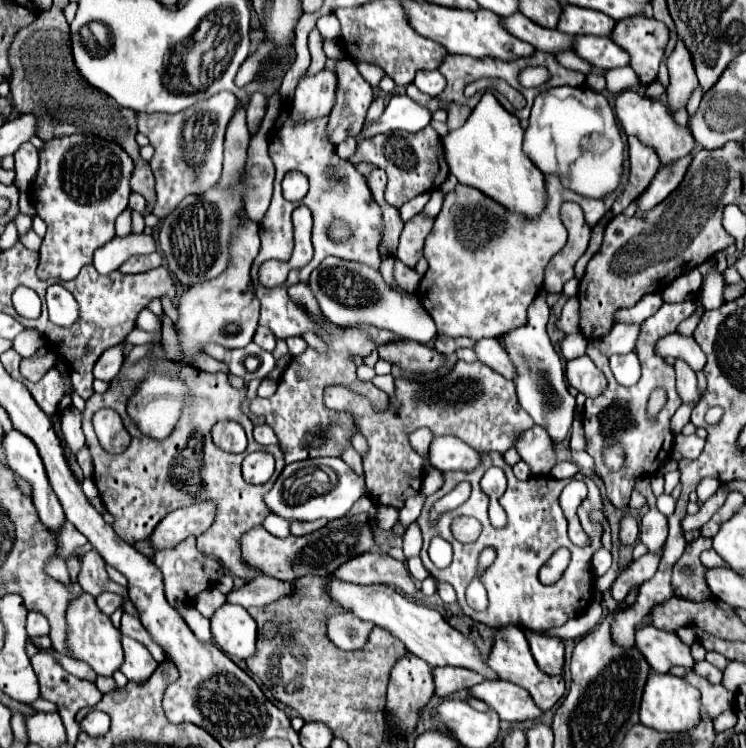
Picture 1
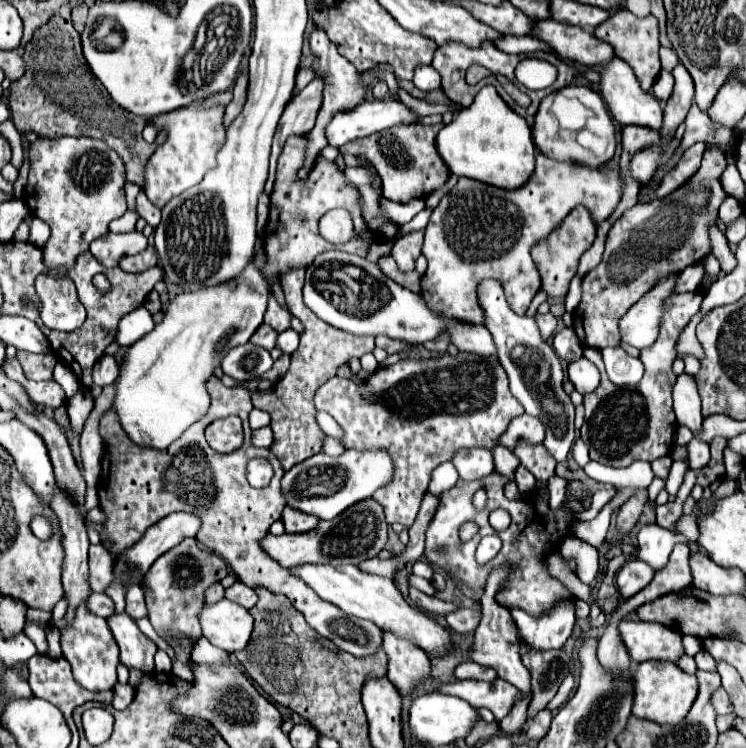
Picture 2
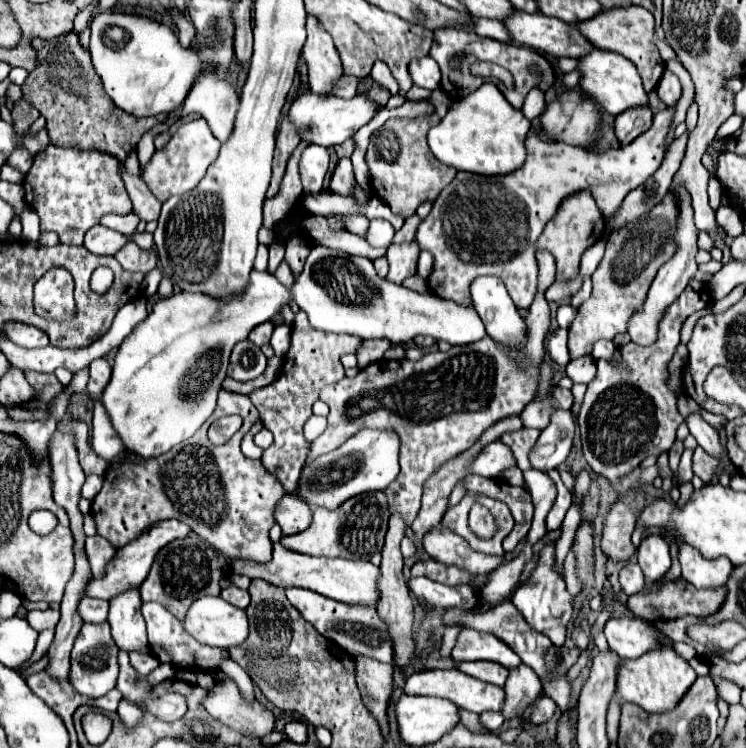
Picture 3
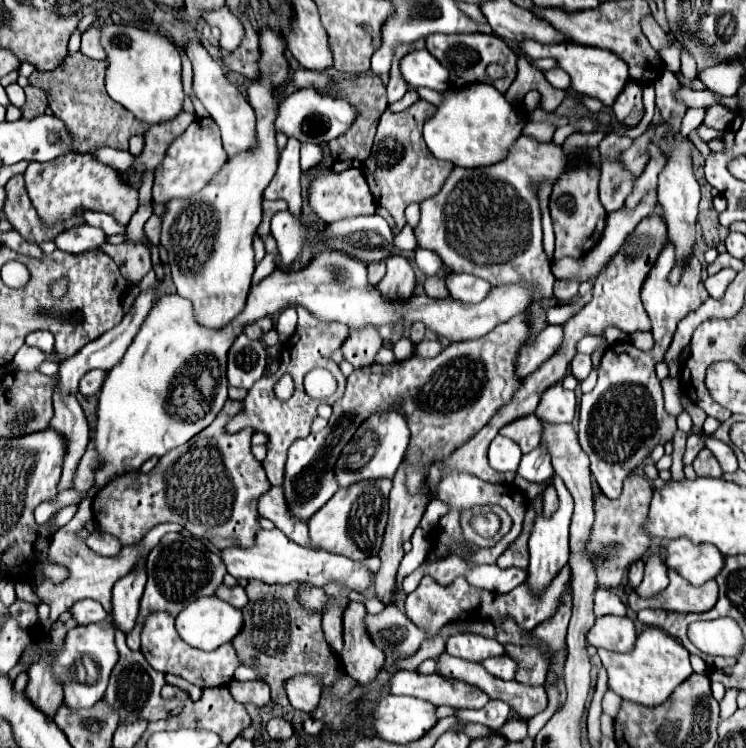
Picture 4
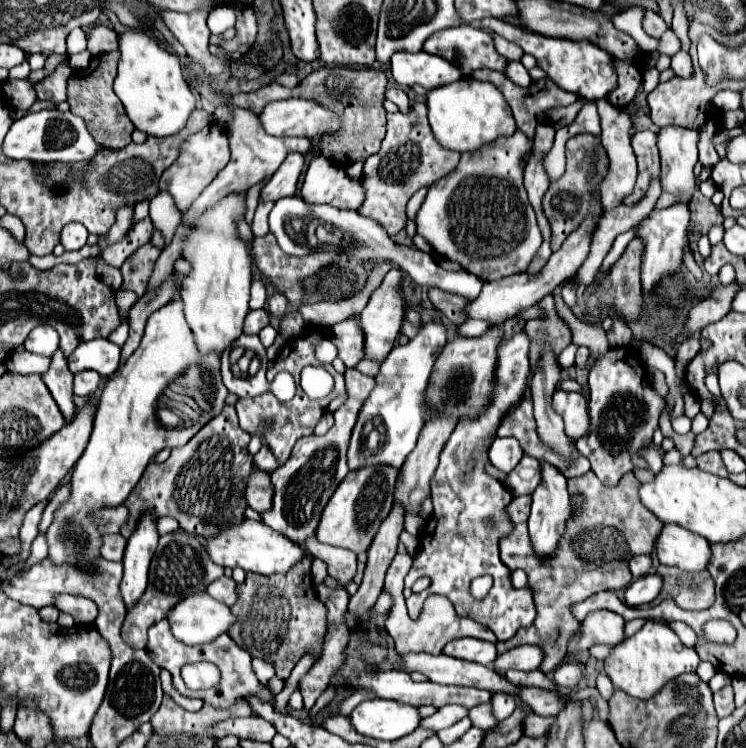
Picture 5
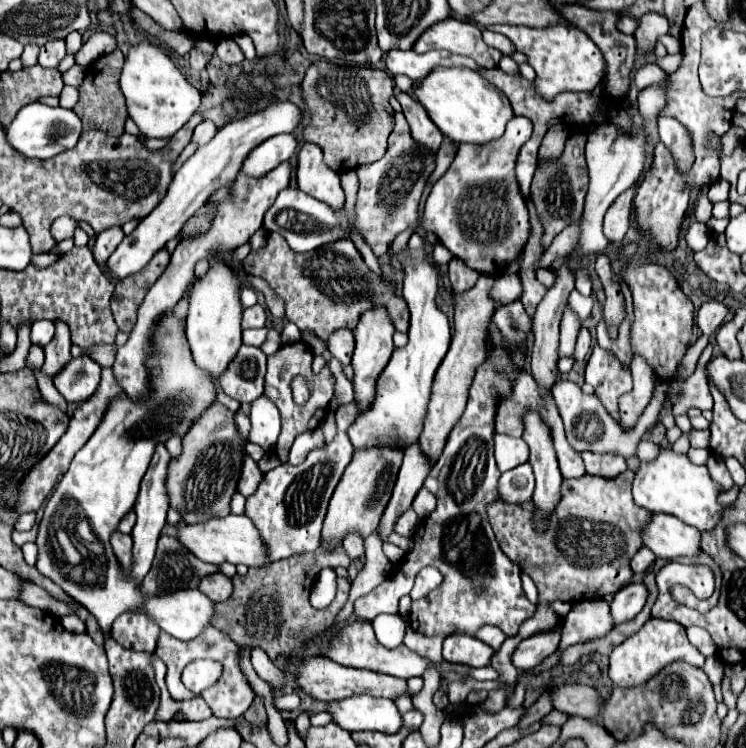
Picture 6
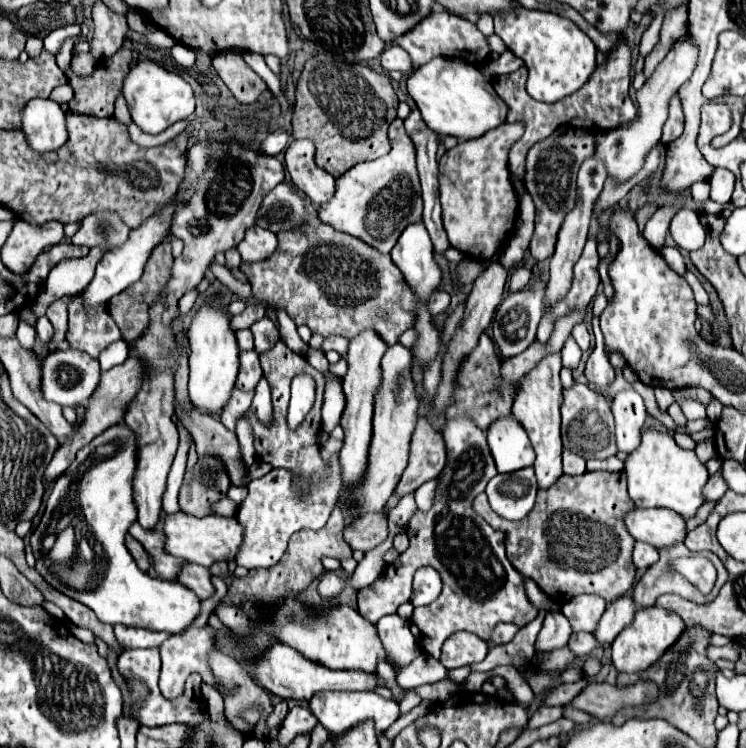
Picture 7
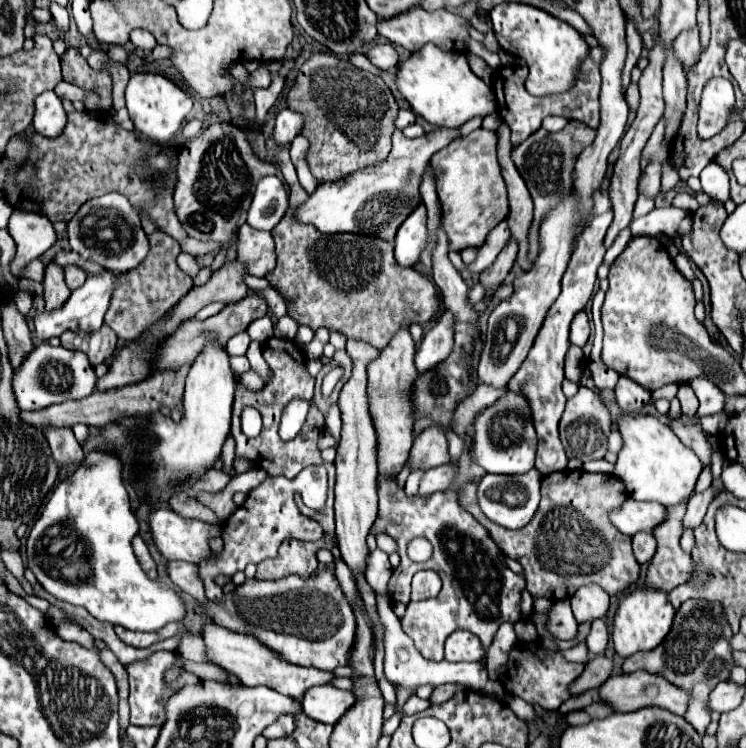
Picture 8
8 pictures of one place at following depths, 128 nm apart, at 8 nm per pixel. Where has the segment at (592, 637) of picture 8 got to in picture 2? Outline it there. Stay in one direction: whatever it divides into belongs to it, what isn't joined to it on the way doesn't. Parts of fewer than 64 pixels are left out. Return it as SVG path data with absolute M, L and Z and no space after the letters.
M658 524L642 526L638 532L638 560L646 562L652 570L662 570L676 542L687 542L687 539Z

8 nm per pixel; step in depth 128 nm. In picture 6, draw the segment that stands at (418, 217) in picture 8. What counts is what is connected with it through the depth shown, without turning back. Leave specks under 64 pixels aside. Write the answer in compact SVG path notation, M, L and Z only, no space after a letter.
M414 232L406 248L396 254L404 268L402 296L410 308L410 330L408 330L410 340L404 348L394 350L388 366L380 374L380 380L376 384L376 400L372 408L348 428L348 436L354 448L366 448L368 444L378 444L378 446L390 444L390 446L406 448L422 432L422 422L430 400L430 386L450 346L448 318L438 310L434 300L438 292L440 276L434 262L428 258L424 246L426 246L424 238L418 232Z

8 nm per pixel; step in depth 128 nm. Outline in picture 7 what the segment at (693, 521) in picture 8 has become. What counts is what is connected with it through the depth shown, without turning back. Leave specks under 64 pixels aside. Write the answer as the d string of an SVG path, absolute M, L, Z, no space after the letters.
M718 472L718 474L710 476L710 480L706 482L706 486L704 486L704 500L706 500L706 502L708 502L708 500L720 500L726 490L728 490L728 486L724 484L724 478L722 478L720 472Z

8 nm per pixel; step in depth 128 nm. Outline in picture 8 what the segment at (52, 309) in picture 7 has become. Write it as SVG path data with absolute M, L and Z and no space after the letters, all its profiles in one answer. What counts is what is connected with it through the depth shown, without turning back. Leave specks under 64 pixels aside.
M54 262L46 264L46 274L42 284L44 284L46 308L58 308L70 296L70 288L64 282L64 270Z

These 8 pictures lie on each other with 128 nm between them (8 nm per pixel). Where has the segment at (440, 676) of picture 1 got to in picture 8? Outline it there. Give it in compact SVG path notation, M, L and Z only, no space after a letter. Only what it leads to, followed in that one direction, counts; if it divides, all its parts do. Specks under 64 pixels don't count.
M556 600L550 608L548 630L558 640L572 640L578 634L578 622L570 610L570 600Z

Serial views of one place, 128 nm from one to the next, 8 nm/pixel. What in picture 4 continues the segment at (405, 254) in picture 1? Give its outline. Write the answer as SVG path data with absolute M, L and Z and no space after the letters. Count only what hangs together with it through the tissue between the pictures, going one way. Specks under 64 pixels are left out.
M392 254L386 260L386 276L380 280L376 290L386 298L386 300L408 300L414 292L416 280L414 280L414 270L410 262L404 256Z

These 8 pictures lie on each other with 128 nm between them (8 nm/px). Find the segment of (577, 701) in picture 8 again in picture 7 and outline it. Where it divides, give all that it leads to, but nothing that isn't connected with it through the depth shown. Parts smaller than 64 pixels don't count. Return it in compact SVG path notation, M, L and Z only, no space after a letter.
M542 706L534 712L534 716L530 718L528 722L528 728L538 728L538 726L544 726L544 724L550 724L550 722L556 722L558 718L562 718L564 714L564 708L548 708L548 706Z

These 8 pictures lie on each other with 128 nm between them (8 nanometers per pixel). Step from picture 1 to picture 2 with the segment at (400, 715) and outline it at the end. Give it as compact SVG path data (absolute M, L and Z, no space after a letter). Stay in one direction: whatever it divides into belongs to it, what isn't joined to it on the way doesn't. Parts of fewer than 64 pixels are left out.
M384 630L384 652L388 656L388 678L398 692L410 694L414 686L430 672L430 658L412 640L402 640Z

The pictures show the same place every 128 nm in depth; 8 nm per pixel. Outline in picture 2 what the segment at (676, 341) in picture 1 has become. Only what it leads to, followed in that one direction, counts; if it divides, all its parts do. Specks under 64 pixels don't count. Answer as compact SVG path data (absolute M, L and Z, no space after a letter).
M698 312L696 316L692 316L692 320L688 322L688 326L682 330L682 334L680 334L680 338L678 338L678 344L676 344L678 356L692 354L692 356L696 356L698 360L700 360L700 356L704 356L704 352L700 352L700 344L698 344L698 340L696 340L696 336L694 336L694 328L696 328L696 324L698 324L704 316L706 316L706 314Z

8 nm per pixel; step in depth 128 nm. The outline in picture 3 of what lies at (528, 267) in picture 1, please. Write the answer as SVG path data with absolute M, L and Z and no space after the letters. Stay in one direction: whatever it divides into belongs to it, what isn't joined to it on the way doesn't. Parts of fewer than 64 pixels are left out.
M674 108L658 112L650 130L620 148L596 152L560 142L544 142L536 134L528 134L526 160L518 170L500 176L458 172L434 200L430 214L416 230L420 250L434 254L434 270L428 278L430 290L440 298L468 306L472 304L468 296L470 282L478 276L496 276L504 282L518 308L530 308L538 294L536 240L546 222L556 214L560 200L572 192L590 190L600 212L608 218L630 190L644 184L660 168L664 136L672 114Z

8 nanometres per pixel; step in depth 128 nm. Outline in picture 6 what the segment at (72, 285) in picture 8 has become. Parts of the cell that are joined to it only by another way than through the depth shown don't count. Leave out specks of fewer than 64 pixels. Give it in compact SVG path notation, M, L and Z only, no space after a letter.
M108 228L108 230L100 232L96 236L96 242L94 242L94 248L92 248L96 262L104 264L108 260L108 256L116 250L116 246L122 242L122 238L124 238L122 228Z

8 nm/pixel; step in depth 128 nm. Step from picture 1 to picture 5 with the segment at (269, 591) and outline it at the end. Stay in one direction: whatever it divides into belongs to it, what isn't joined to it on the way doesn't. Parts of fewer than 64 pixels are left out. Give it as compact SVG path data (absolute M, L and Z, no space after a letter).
M222 576L218 580L214 580L208 590L206 590L212 598L216 598L218 602L226 604L226 606L232 606L236 602L236 582L228 576Z

